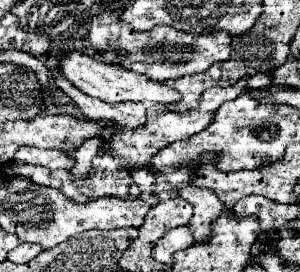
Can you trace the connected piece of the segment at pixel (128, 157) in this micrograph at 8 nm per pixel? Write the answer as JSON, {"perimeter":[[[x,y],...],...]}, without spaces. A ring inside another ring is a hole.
{"perimeter":[[[258,73],[258,75],[252,75],[252,77],[244,77],[242,81],[238,81],[238,85],[230,85],[230,87],[212,87],[212,89],[206,89],[200,97],[200,105],[196,109],[190,109],[190,111],[170,111],[166,109],[164,105],[154,105],[148,109],[148,119],[146,119],[146,129],[138,129],[138,133],[114,133],[110,137],[110,141],[106,141],[106,149],[118,157],[120,161],[126,163],[126,171],[132,173],[134,169],[142,169],[148,165],[148,161],[164,147],[176,143],[176,141],[182,141],[182,139],[188,139],[192,137],[194,133],[206,129],[212,119],[214,119],[214,113],[216,109],[226,103],[226,101],[232,101],[236,99],[242,89],[248,89],[248,87],[254,87],[254,89],[262,89],[262,87],[268,87],[270,85],[270,75],[266,73]]]}

